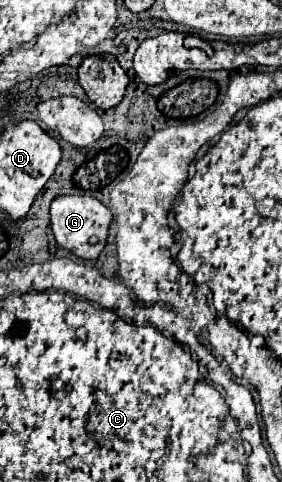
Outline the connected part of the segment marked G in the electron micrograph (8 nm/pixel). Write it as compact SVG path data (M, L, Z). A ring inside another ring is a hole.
M57 196L51 204L51 230L53 230L57 244L73 252L75 256L87 258L87 260L93 260L101 254L105 240L107 240L111 218L113 216L109 208L91 196ZM91 236L97 238L95 244L91 244Z

